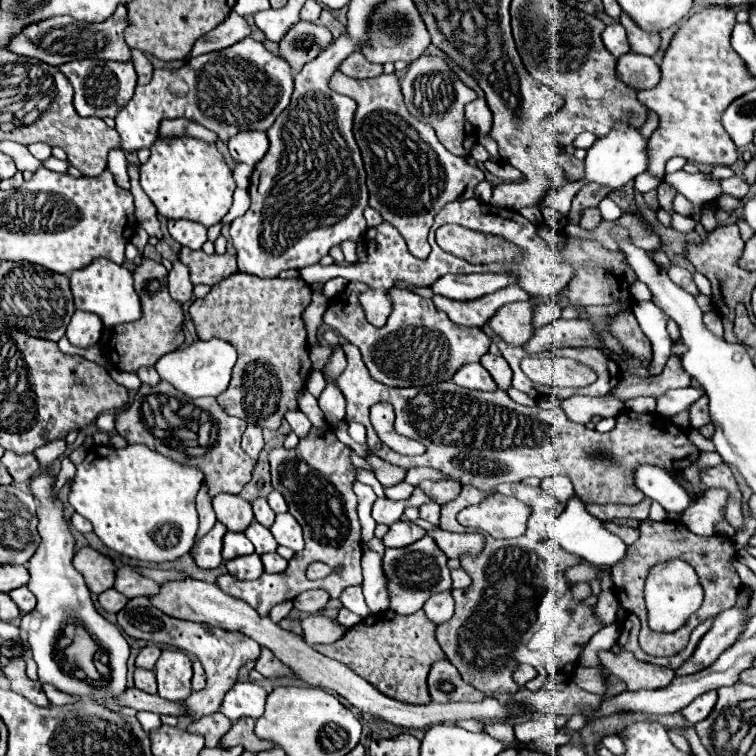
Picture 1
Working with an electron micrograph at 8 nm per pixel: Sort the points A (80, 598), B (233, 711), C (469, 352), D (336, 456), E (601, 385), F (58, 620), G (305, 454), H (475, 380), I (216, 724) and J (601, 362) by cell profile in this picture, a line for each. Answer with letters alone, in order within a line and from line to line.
A F
B
C
D G
E J
H
I

